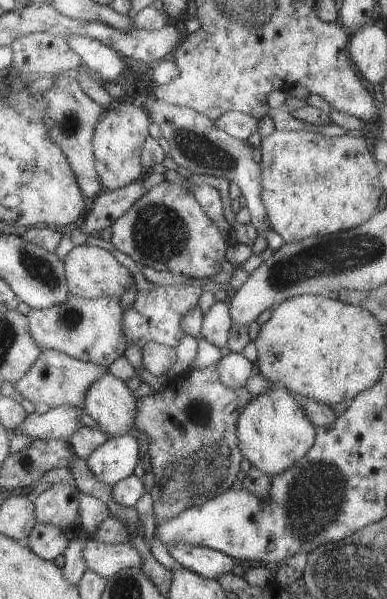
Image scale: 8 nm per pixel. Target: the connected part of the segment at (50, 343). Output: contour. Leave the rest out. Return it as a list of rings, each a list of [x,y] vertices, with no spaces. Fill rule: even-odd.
[[[67,292],[61,303],[47,309],[29,309],[26,315],[30,336],[41,350],[54,349],[84,362],[109,367],[125,350],[122,313],[114,297],[83,299]]]

